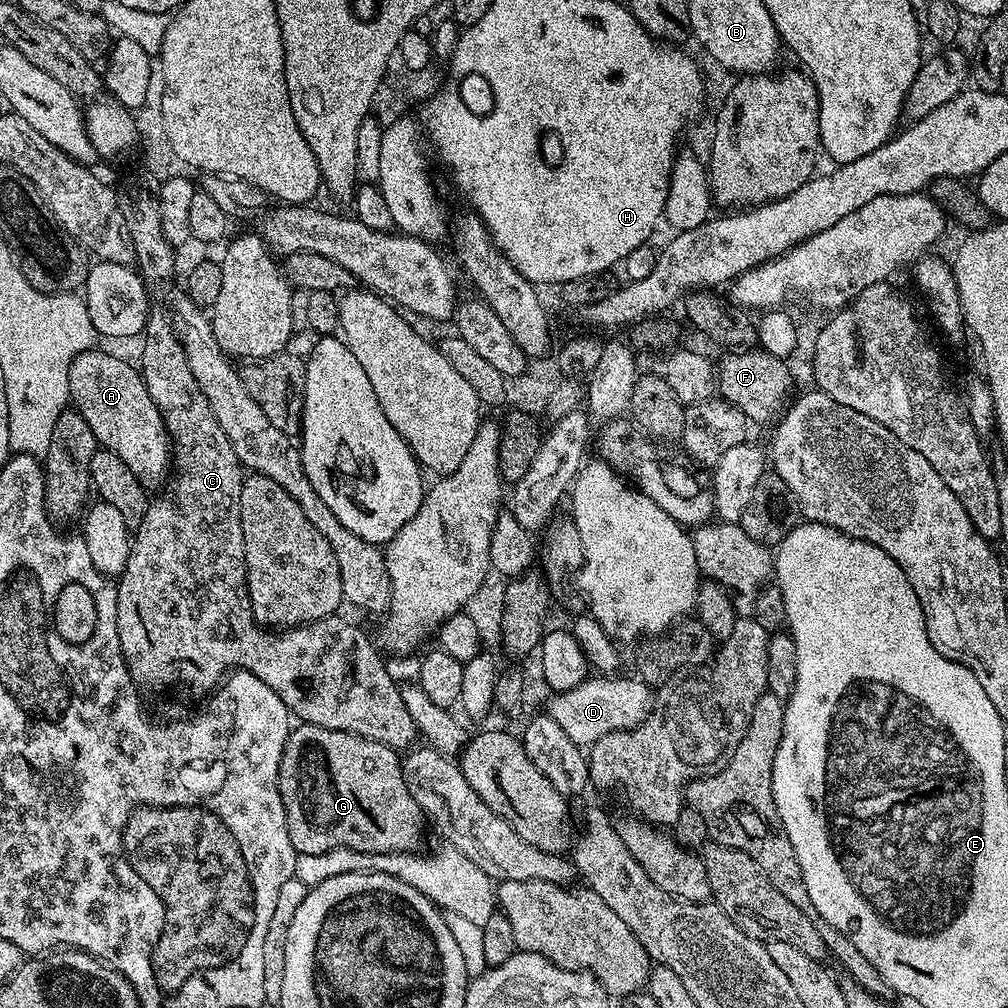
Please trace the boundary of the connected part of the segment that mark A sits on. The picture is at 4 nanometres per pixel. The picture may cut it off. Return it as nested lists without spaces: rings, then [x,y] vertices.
[[[99,347],[91,348],[70,362],[69,401],[86,418],[90,430],[94,430],[100,448],[118,454],[146,490],[159,489],[170,472],[170,441],[162,414],[154,406],[150,390],[146,390],[139,367],[135,363],[127,364],[120,356],[100,351]]]

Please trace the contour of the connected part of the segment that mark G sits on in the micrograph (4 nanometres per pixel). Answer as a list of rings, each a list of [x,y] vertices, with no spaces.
[[[300,722],[289,731],[280,763],[280,794],[290,842],[302,856],[321,856],[336,848],[411,853],[426,825],[425,814],[404,781],[397,749],[313,724]]]

